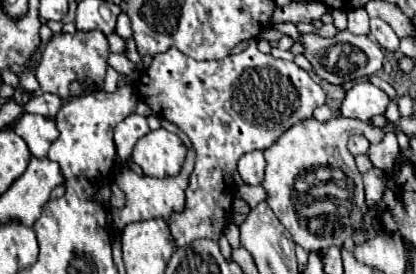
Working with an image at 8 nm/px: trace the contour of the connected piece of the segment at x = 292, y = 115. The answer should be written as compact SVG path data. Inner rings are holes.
M251 39L249 47L241 53L229 55L219 61L195 61L183 55L179 49L171 47L165 53L155 55L151 67L139 73L139 79L135 81L135 91L151 107L153 113L177 125L189 137L195 149L195 169L189 177L189 187L185 191L187 207L183 213L169 219L171 235L177 247L185 247L193 239L203 237L217 241L231 215L231 205L235 197L231 175L237 169L239 157L253 149L267 149L271 143L275 143L279 135L283 135L283 131L287 131L287 127L311 117L315 107L321 107L321 103L325 103L325 93L321 85L307 71L299 69L293 61L263 55L257 49L257 39Z

